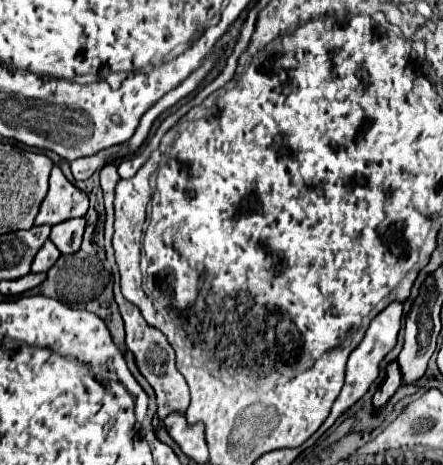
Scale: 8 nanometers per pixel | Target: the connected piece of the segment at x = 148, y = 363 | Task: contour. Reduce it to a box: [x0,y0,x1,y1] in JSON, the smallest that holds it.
[115,279,189,419]

